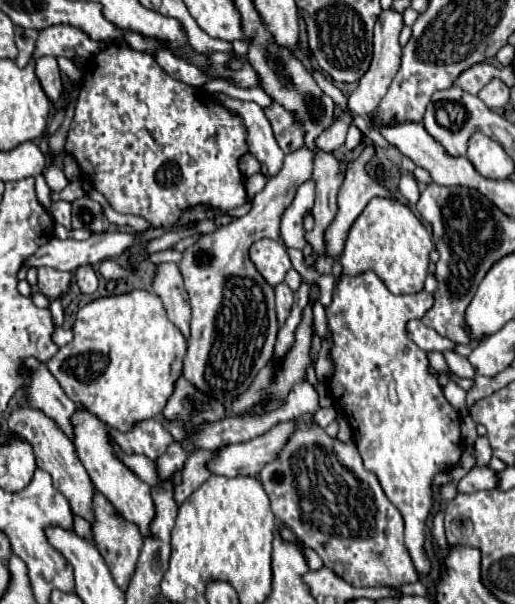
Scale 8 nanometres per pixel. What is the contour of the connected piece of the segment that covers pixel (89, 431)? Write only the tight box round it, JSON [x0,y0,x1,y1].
[71,408,155,536]

